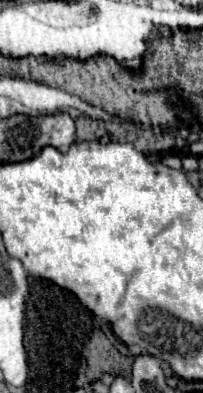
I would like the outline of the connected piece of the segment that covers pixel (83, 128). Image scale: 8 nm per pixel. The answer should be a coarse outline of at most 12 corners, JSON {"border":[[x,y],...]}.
{"border":[[76,118],[76,142],[100,140],[104,120]]}

